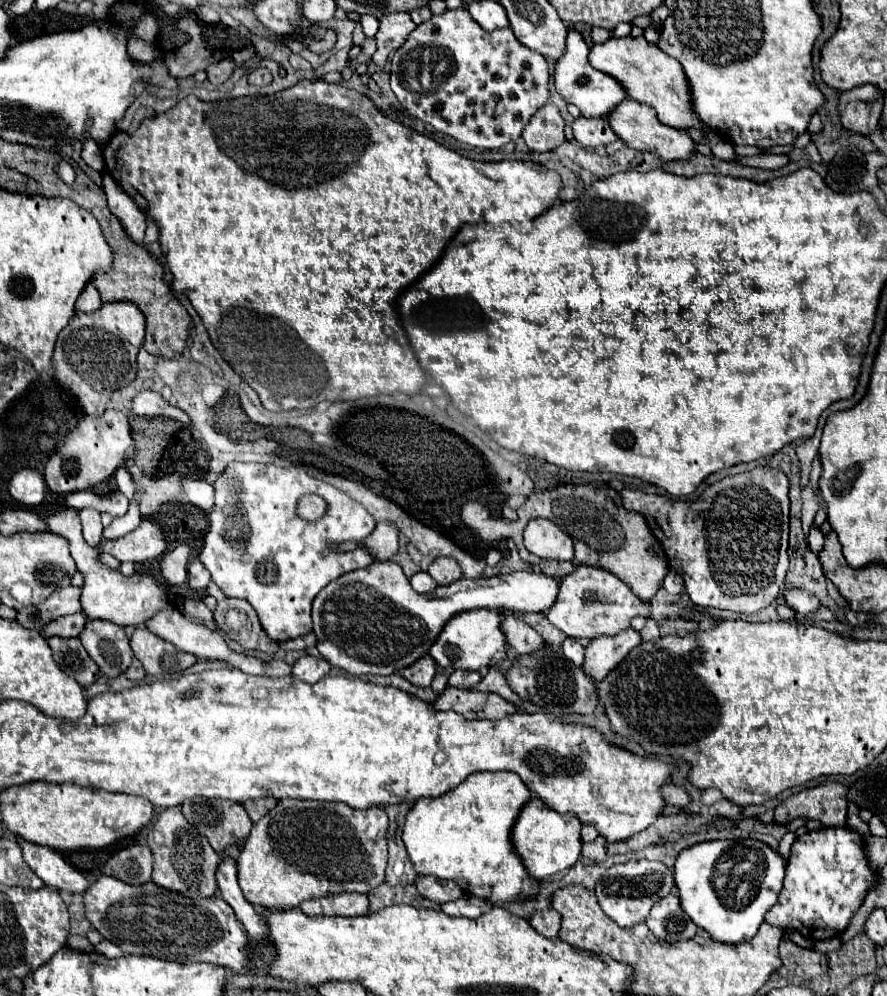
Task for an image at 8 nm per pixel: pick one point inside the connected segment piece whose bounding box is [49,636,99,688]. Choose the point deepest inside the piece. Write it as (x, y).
(69, 653)

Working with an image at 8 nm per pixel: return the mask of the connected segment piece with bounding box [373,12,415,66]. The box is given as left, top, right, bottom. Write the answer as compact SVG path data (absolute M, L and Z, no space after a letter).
M387 14L379 22L379 32L377 32L377 46L379 50L373 54L373 62L377 66L385 66L389 52L395 52L407 36L415 30L415 22L411 20L409 14Z

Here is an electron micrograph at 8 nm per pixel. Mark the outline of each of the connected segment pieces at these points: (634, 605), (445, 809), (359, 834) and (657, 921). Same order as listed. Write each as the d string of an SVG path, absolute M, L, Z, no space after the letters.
M577 566L575 572L563 576L559 598L555 606L551 606L547 612L547 618L557 628L561 628L567 636L579 638L583 642L593 640L597 636L615 636L621 630L625 630L635 616L649 618L651 604L637 598L631 592L631 588L625 582L621 582L617 576L595 566Z
M483 772L473 774L457 788L443 794L443 798L423 798L413 804L407 814L403 828L403 844L407 848L409 860L419 876L435 876L441 880L453 880L465 894L497 902L521 902L531 900L539 894L539 880L535 880L527 868L523 866L515 846L511 842L511 828L521 812L521 808L529 802L531 792L523 782L519 782L517 774L511 772Z
M279 800L277 806L259 822L253 824L247 836L241 856L237 860L239 886L251 904L273 910L289 910L303 900L311 900L339 894L359 892L369 894L385 880L387 868L387 814L383 808L351 810L341 802L315 802L315 800Z
M667 894L659 902L655 902L649 916L645 918L645 924L657 938L661 938L665 942L689 940L699 930L691 922L691 918L687 918L687 914L683 914L677 894Z

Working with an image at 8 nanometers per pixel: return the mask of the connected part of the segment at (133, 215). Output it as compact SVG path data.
M103 174L103 190L107 194L111 212L123 222L127 234L135 242L143 242L145 228L147 228L147 220L145 220L143 210L135 204L135 200L109 174Z

